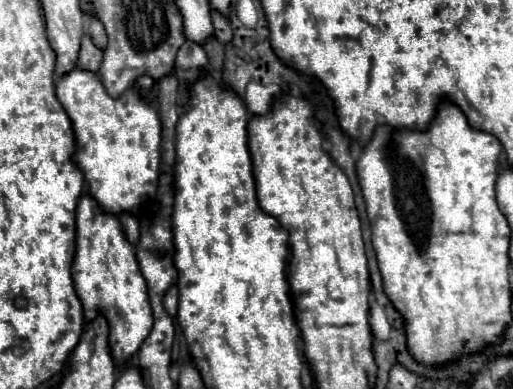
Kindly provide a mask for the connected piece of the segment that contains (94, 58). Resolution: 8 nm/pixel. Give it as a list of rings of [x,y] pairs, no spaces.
[[[85,34],[83,42],[81,42],[81,52],[79,52],[79,68],[81,70],[89,70],[89,72],[99,72],[103,62],[103,52],[91,42],[91,38]]]

